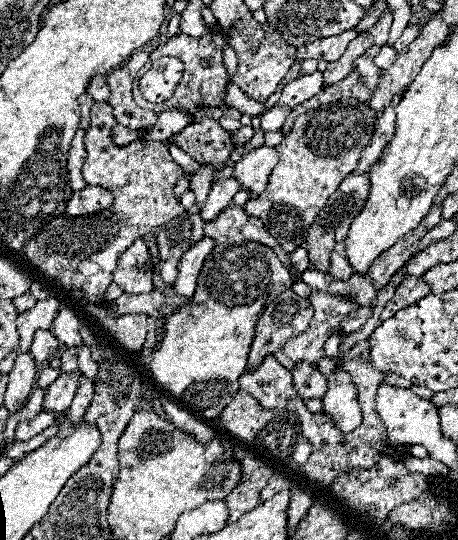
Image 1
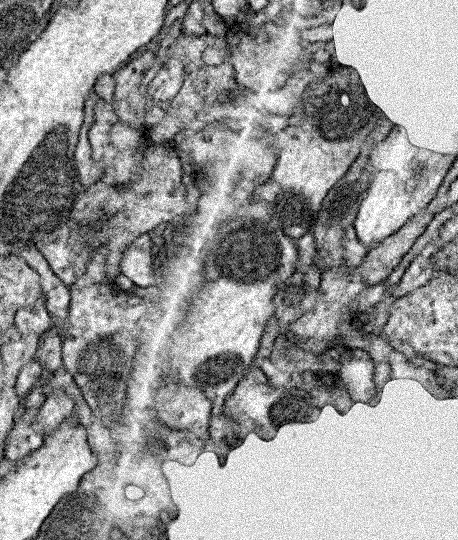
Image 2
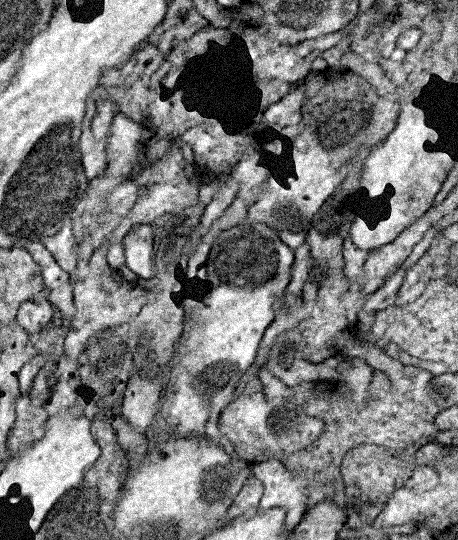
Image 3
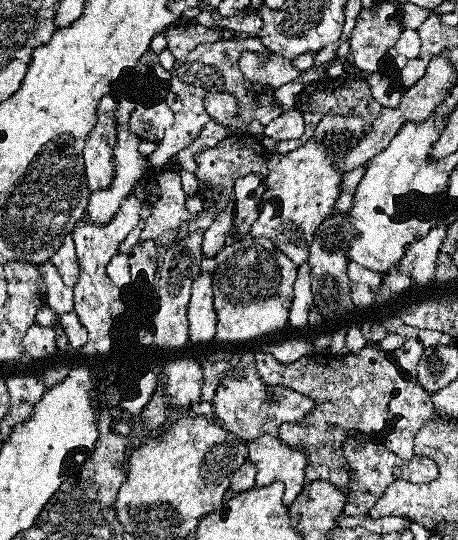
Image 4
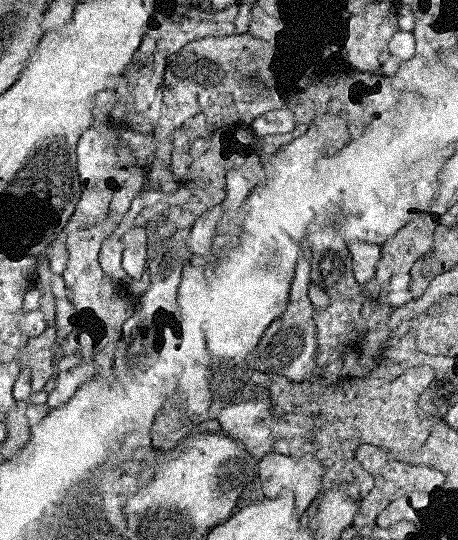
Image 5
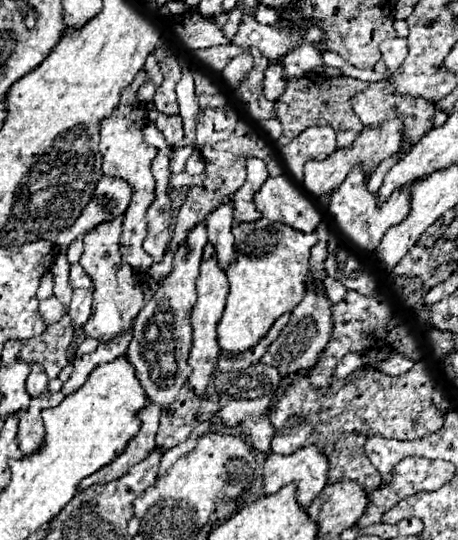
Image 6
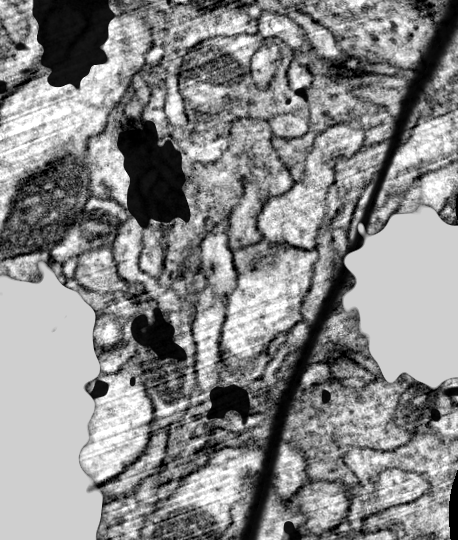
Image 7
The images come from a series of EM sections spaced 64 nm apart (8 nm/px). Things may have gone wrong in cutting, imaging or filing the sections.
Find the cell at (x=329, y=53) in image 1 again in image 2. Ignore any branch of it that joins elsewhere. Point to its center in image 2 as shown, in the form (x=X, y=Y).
(x=326, y=33)

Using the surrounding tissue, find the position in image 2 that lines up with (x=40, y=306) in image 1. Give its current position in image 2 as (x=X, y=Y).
(x=24, y=334)

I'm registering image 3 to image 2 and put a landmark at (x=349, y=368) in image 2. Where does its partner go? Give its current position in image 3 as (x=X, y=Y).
(x=346, y=376)

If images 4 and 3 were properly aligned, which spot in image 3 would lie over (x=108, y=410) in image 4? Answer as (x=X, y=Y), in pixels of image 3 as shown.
(x=112, y=429)

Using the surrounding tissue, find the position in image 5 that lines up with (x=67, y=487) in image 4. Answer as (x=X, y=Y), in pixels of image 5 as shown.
(x=72, y=491)

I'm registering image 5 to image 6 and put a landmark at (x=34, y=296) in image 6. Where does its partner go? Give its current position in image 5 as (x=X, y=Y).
(x=19, y=308)

